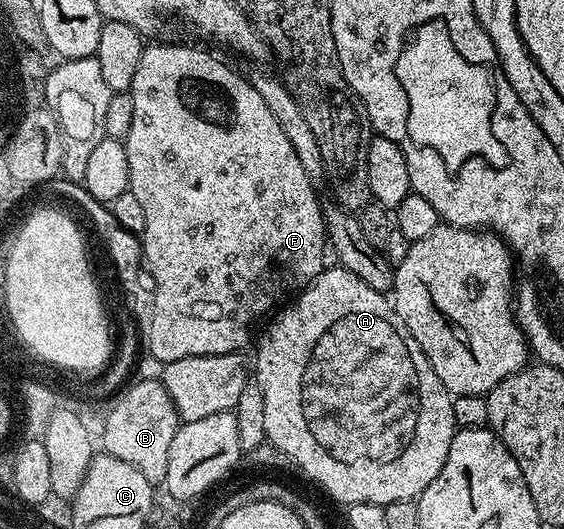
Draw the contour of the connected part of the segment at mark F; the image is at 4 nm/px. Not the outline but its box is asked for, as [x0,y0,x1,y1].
[123,43,326,361]

